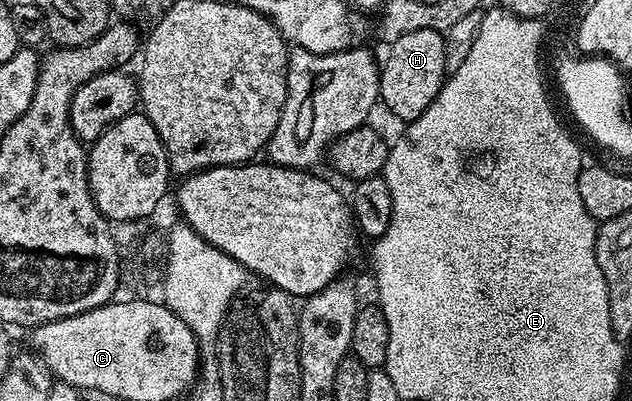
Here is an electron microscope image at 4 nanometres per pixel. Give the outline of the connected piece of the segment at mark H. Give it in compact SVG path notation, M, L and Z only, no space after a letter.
M426 29L401 35L401 39L390 42L387 62L384 60L379 70L379 96L388 111L400 117L403 123L416 121L441 91L448 76L443 38L444 34Z

